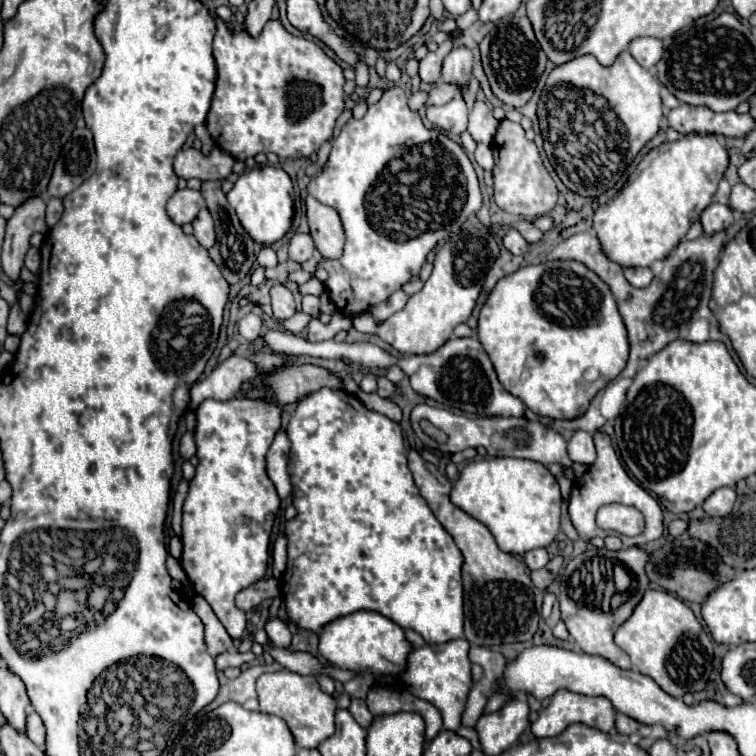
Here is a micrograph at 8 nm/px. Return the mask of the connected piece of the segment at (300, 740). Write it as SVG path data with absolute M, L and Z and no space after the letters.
M282 669L276 673L260 675L256 689L258 689L260 711L282 717L288 723L288 727L296 739L296 745L300 745L304 749L314 749L314 747L318 747L318 743L322 743L324 739L328 739L334 733L336 699L320 689L316 677L312 677L312 675L304 677L300 673Z

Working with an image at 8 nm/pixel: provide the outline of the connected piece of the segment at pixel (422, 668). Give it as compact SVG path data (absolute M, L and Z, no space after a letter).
M466 639L414 649L408 657L408 669L402 675L410 693L432 703L442 713L443 729L456 731L462 725L462 713L466 709L466 699L472 689L472 665L468 659L468 649L470 643Z

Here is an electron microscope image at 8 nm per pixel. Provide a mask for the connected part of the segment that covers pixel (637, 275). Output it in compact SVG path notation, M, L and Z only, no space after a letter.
M624 267L624 275L626 279L634 285L634 287L646 287L652 281L652 269L650 267Z

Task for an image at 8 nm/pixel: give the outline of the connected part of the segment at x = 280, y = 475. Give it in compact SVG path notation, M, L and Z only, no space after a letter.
M276 433L274 443L270 445L270 451L266 455L266 471L280 499L286 499L292 491L288 475L288 453L290 453L290 441L286 433Z

